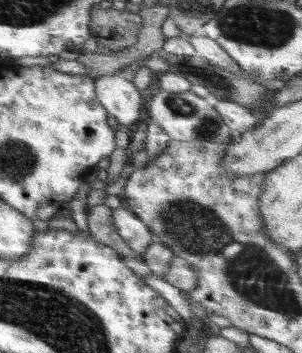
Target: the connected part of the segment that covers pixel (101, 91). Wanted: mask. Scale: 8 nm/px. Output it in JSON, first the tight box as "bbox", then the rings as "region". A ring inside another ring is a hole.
{"bbox":[94,74,142,127],"region":[[[108,74],[94,80],[96,100],[109,115],[114,116],[120,126],[135,127],[138,124],[142,98],[133,81],[120,74]]]}

